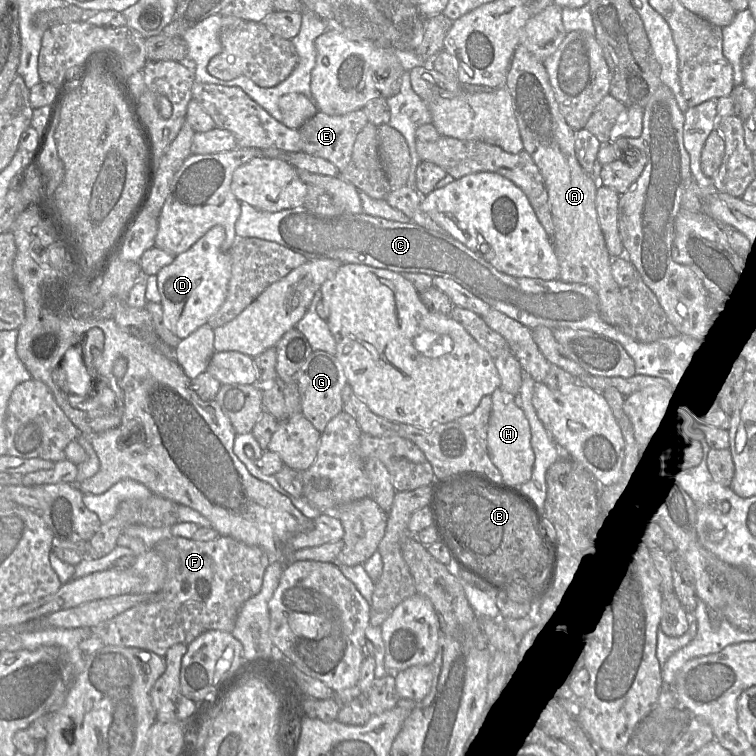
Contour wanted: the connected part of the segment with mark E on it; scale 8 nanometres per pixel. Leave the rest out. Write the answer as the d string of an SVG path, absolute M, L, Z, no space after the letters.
M363 108L339 116L330 116L317 111L298 129L301 139L301 151L329 161L341 172L351 158L357 134L368 122Z

